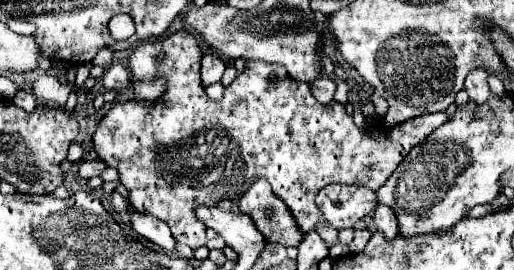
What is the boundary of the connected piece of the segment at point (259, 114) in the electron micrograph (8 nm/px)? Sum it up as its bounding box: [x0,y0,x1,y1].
[93,30,447,250]

